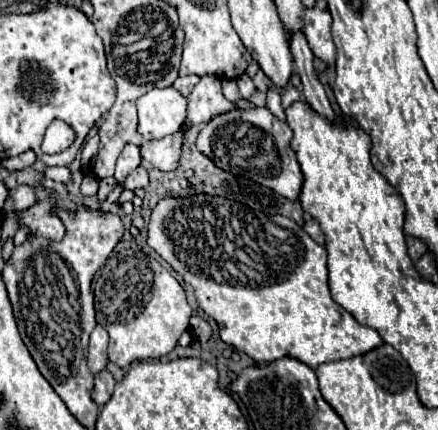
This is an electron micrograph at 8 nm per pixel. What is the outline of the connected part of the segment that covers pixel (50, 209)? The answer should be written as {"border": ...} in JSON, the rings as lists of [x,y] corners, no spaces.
{"border":[[[43,185],[33,187],[37,195],[37,203],[31,205],[29,209],[17,211],[17,223],[19,227],[27,227],[29,235],[27,237],[45,237],[51,241],[61,241],[65,235],[65,225],[63,221],[53,215],[57,209],[55,203],[55,191]]]}

